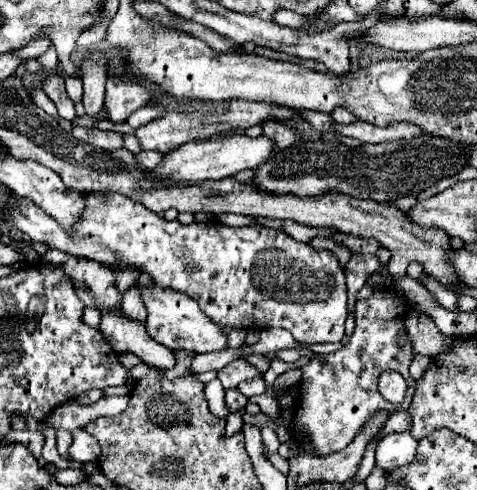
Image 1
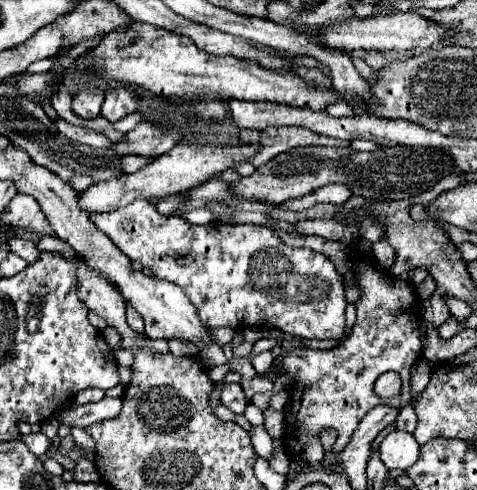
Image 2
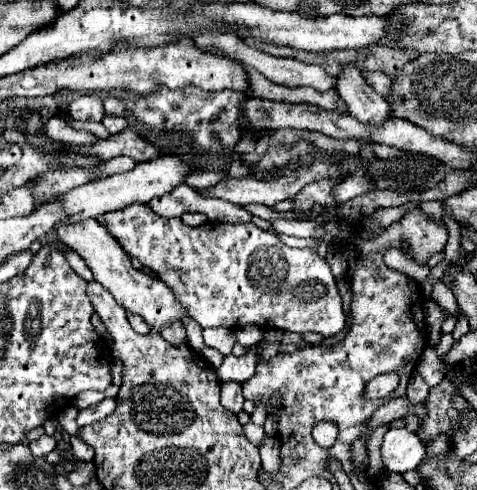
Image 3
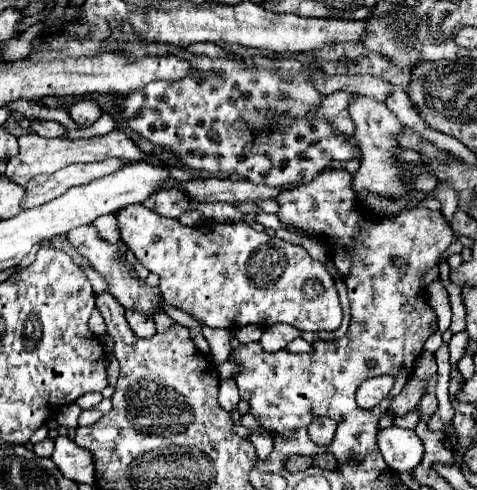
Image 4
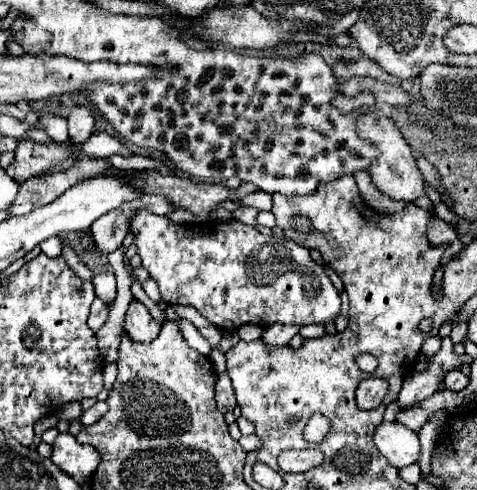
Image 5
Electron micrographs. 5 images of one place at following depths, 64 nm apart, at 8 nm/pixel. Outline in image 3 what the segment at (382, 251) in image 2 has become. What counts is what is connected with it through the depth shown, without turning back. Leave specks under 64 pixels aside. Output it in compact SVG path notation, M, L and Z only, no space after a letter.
M390 247L388 250L385 250L383 260L390 269L404 273L410 278L414 278L419 284L425 282L430 276L430 271L427 267L407 259L403 253L396 248Z

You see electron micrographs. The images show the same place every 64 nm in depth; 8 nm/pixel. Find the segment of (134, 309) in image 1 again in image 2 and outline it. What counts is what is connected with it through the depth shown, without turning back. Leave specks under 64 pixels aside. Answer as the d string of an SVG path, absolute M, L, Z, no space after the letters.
M128 308L126 318L128 318L130 328L132 328L134 332L138 332L138 334L142 334L142 332L144 332L144 320L142 320L142 316L140 316L140 314L138 314L134 308Z

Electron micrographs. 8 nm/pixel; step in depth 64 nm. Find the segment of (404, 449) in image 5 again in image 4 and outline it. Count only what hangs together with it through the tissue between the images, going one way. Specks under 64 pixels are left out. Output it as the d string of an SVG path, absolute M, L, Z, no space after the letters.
M390 426L378 432L378 448L394 472L412 470L424 456L424 444L414 430Z

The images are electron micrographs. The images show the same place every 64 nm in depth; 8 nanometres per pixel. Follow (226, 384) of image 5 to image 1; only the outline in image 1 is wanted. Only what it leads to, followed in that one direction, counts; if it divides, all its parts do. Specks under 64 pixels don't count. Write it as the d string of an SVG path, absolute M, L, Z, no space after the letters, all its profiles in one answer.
M230 388L226 390L226 406L230 412L240 412L246 404L248 404L248 398L238 390L238 388Z

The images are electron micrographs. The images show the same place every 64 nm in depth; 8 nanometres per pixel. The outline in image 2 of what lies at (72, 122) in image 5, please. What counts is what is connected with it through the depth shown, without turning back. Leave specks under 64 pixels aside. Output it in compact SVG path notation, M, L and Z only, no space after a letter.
M84 88L72 100L72 110L78 118L92 120L100 116L100 108L104 102L104 92L100 88Z

